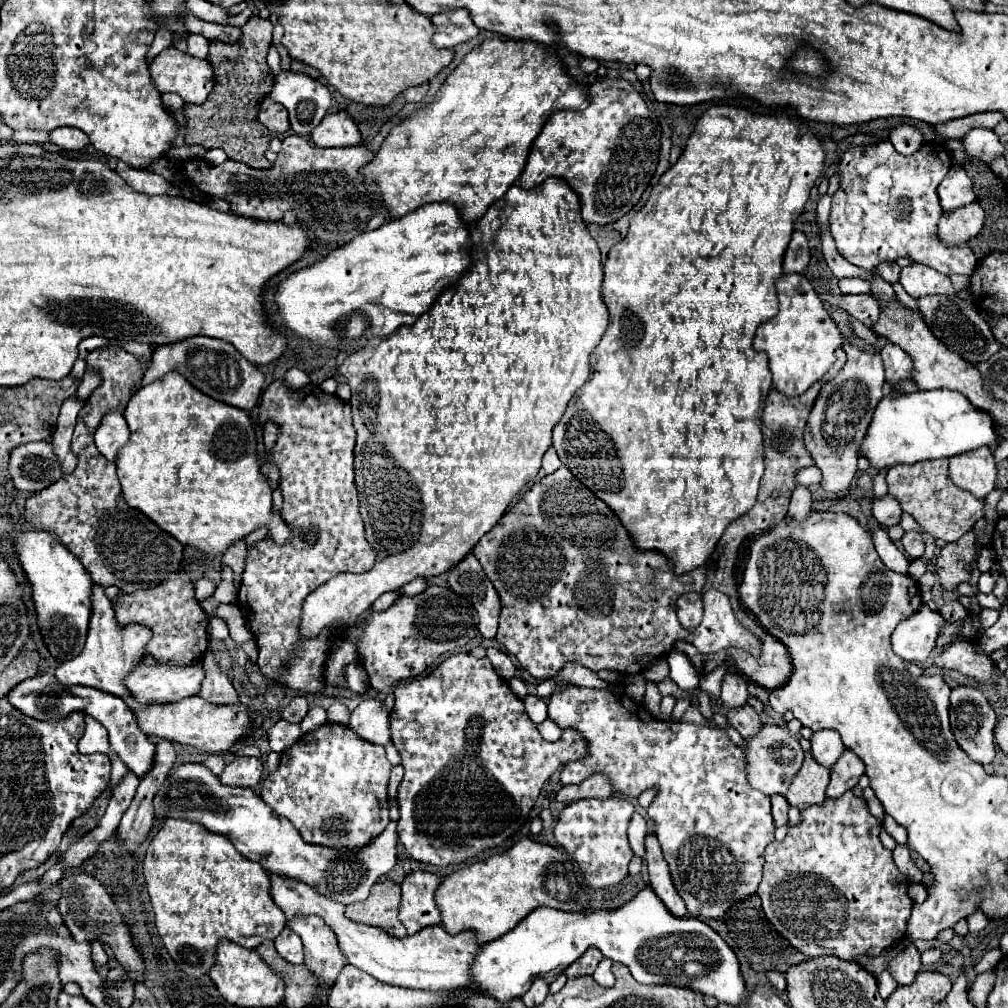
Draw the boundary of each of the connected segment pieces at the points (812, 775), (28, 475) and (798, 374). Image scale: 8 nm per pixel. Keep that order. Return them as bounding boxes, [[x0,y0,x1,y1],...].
[[785,752,829,810],[9,440,63,492],[753,274,843,396]]

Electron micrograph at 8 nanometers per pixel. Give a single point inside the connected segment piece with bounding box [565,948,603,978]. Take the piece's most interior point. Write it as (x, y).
(585, 966)

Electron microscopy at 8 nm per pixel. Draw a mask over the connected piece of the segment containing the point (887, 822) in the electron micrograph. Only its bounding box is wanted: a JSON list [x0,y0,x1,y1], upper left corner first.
[883,816,907,844]

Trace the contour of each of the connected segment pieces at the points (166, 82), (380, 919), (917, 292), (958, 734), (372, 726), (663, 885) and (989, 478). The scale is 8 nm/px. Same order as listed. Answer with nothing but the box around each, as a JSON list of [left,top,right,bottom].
[[149,46,215,104],[345,880,407,938],[901,264,973,301],[949,684,995,764],[349,700,391,746],[645,836,687,918],[949,448,997,498]]

